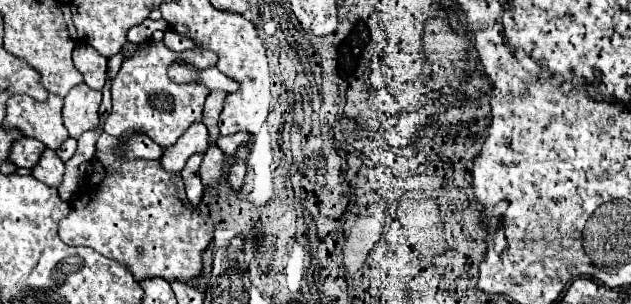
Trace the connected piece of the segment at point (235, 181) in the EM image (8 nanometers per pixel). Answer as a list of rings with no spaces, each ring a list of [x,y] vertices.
[[[236,159],[236,161],[230,165],[230,169],[226,171],[224,177],[226,177],[226,181],[228,181],[228,185],[230,185],[232,191],[240,191],[240,187],[244,185],[246,171],[248,171],[246,159]]]

